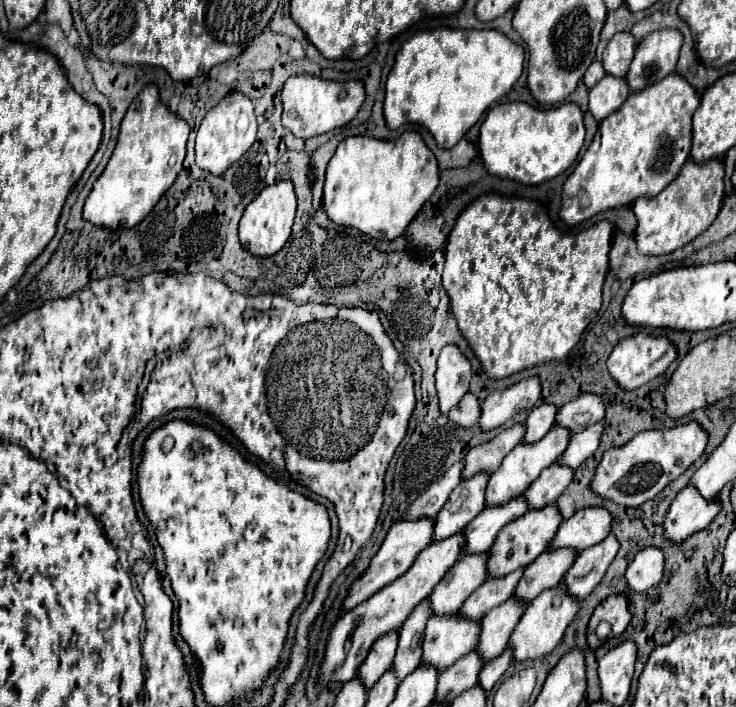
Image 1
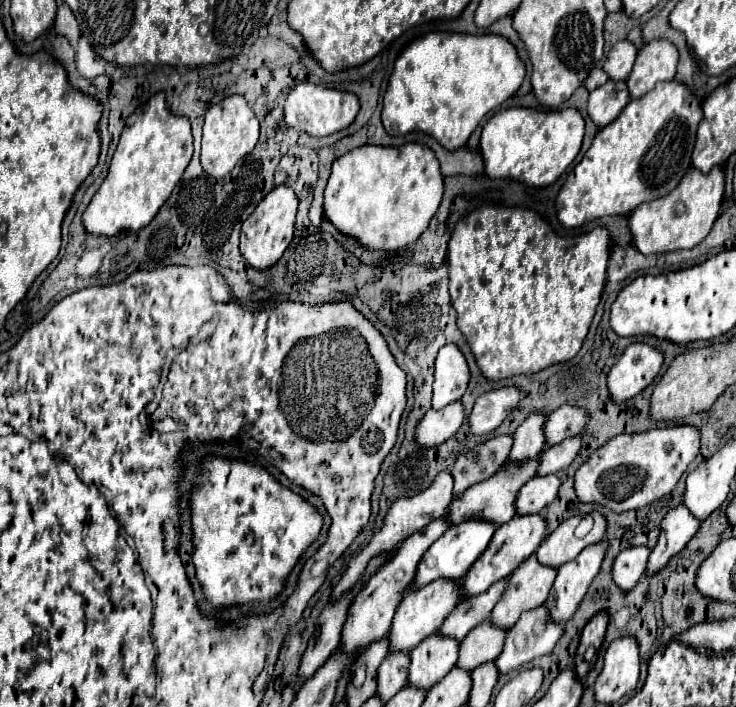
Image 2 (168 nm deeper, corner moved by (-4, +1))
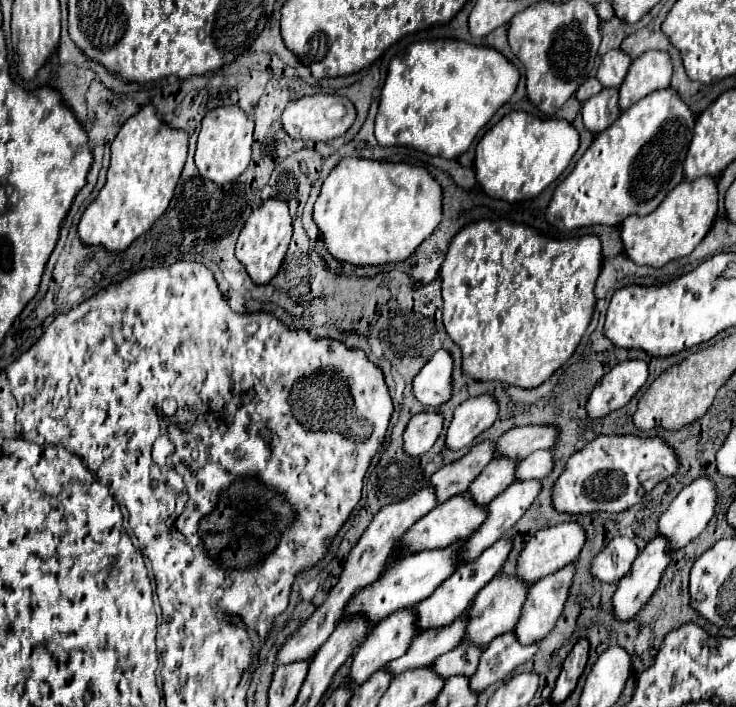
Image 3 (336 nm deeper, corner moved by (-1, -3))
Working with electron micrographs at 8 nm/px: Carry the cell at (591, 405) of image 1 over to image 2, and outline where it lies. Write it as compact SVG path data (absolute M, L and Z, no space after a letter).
M573 405L559 407L547 417L545 423L547 445L555 445L571 435L583 433L587 423L589 423L589 413L583 407L573 407Z

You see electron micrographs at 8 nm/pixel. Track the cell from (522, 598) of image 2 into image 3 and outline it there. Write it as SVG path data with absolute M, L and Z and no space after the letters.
M494 577L490 583L486 583L466 611L468 629L466 629L464 639L468 643L472 643L474 647L484 649L496 635L510 633L512 627L516 625L516 619L520 617L520 607L524 605L526 589L528 589L528 585L524 585L516 577Z

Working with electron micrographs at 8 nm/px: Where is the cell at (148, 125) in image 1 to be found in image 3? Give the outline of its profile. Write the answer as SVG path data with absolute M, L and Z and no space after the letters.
M152 105L130 117L112 143L108 179L94 203L84 211L78 235L84 245L102 245L106 251L126 251L168 209L188 155L188 135L168 127Z

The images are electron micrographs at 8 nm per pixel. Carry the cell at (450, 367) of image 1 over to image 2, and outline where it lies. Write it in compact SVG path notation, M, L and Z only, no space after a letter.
M455 345L441 347L435 359L435 383L433 383L433 409L439 411L453 401L459 401L469 385L469 367Z

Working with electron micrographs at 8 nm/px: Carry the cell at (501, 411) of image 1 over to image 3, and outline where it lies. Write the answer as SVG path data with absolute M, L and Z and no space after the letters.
M480 395L460 403L446 429L446 447L462 449L474 443L474 439L486 431L498 417L498 403L492 395Z

